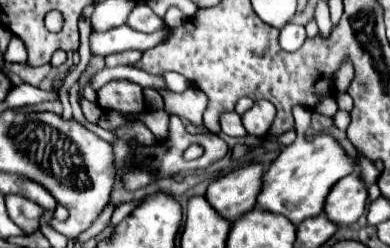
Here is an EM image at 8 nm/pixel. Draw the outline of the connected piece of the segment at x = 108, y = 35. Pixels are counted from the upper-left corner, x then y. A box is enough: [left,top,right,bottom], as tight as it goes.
[90,25,166,55]

